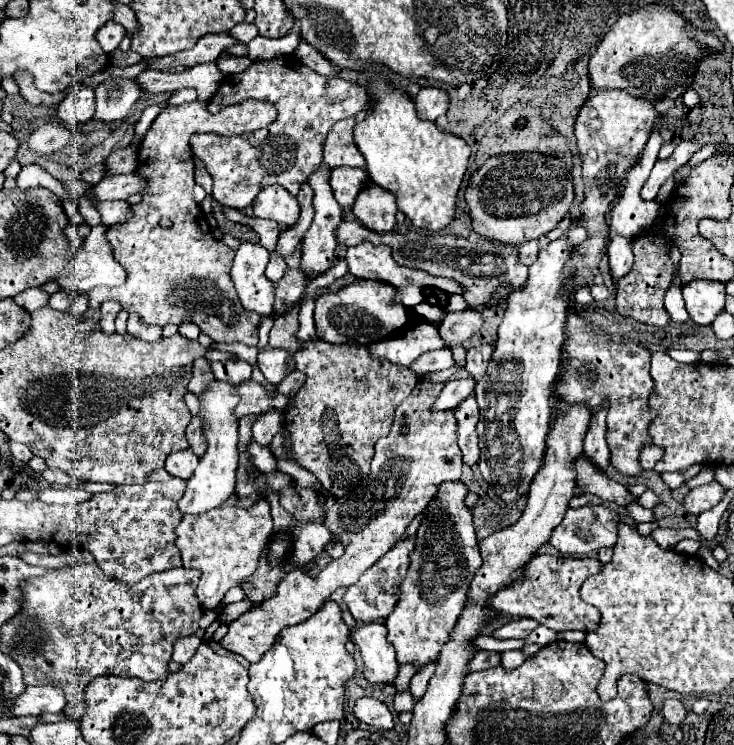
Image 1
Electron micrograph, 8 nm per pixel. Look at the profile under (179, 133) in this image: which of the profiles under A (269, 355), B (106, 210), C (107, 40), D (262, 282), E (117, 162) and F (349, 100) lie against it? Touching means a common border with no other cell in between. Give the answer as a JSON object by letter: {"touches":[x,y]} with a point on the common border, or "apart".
{"A":{"touches":[258,331]},"B":{"touches":[123,220]},"C":"apart","D":{"touches":[236,291]},"E":{"touches":[137,160]},"F":{"touches":[237,134]}}

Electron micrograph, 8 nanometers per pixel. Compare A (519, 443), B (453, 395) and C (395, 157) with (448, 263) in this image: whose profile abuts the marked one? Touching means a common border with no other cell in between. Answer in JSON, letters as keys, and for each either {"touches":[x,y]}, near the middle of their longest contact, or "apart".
{"A":{"touches":[518,288]},"B":"apart","C":{"touches":[427,231]}}

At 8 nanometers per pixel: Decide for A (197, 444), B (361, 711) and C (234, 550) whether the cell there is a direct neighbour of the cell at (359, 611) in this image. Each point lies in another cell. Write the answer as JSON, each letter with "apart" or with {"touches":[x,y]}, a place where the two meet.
{"A":"apart","B":"apart","C":"apart"}

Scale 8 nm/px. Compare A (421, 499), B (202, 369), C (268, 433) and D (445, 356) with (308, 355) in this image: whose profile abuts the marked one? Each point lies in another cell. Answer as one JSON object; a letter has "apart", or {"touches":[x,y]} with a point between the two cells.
{"A":{"touches":[375,444]},"B":"apart","C":{"touches":[284,421]},"D":{"touches":[414,372]}}

